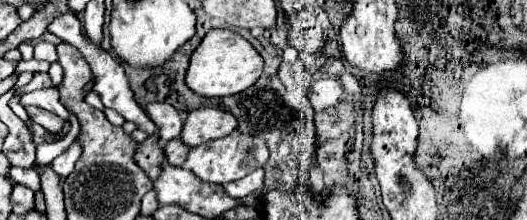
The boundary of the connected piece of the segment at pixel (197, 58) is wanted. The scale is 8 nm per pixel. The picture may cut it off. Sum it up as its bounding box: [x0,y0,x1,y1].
[185,28,263,98]

